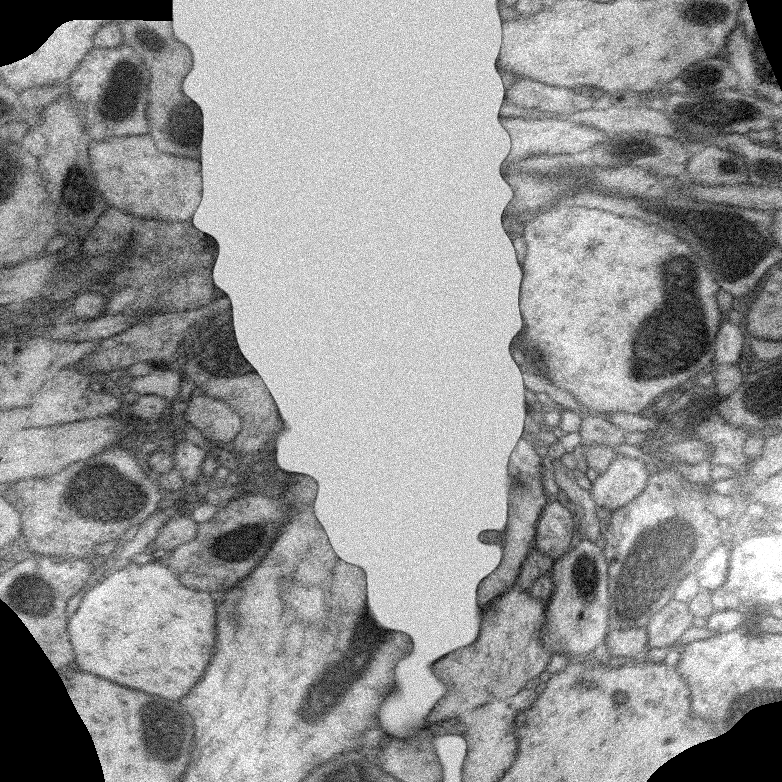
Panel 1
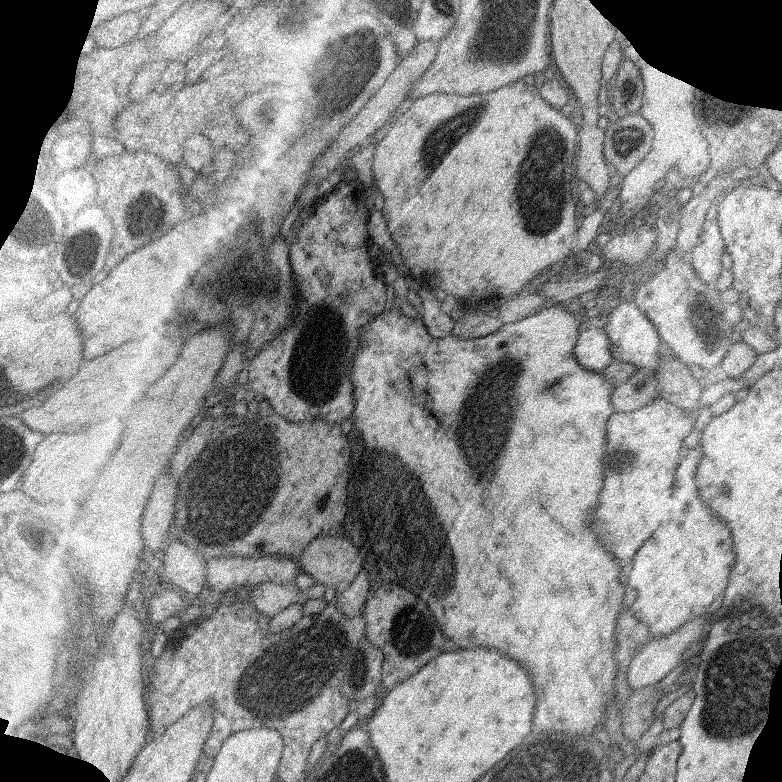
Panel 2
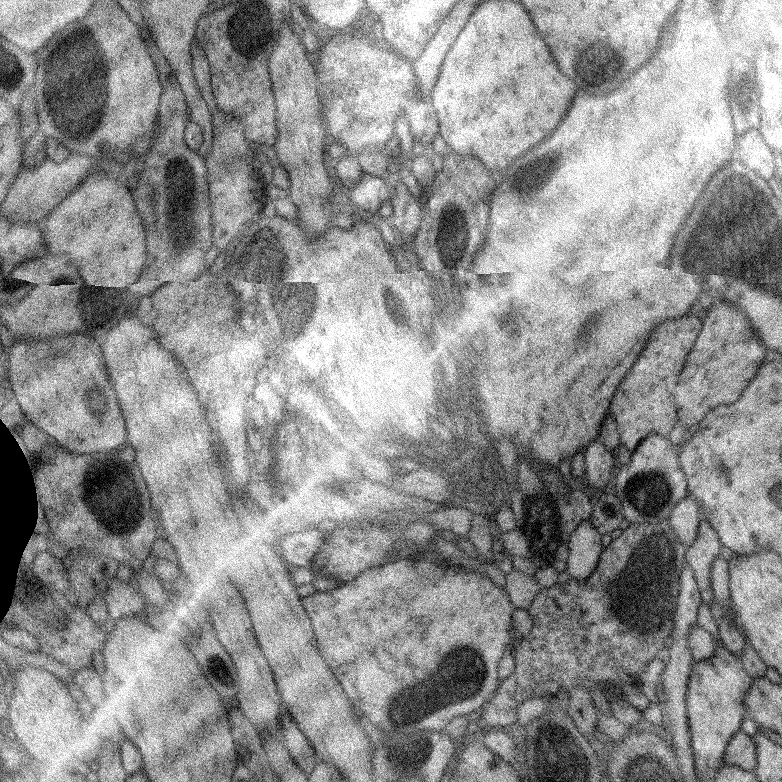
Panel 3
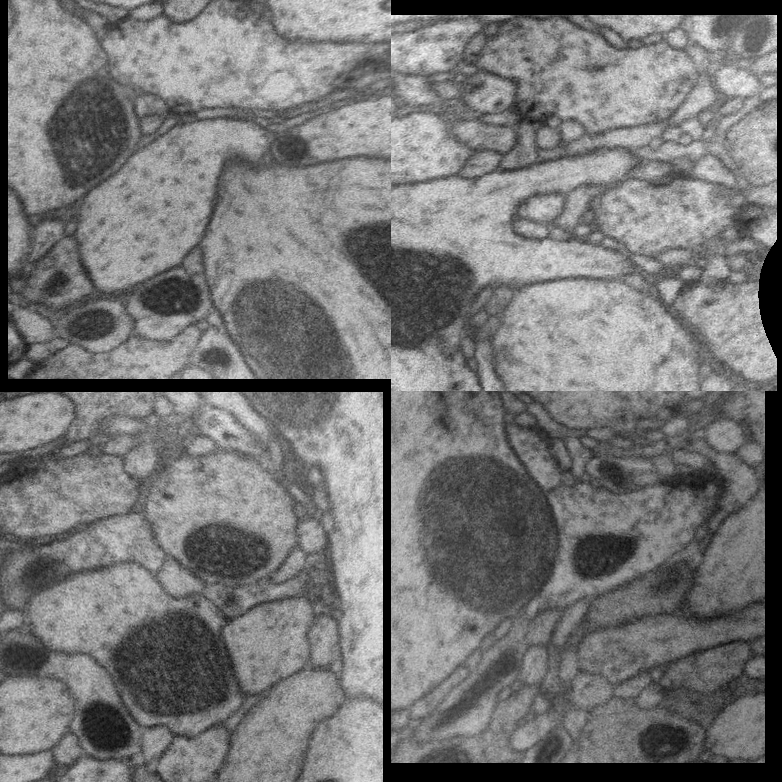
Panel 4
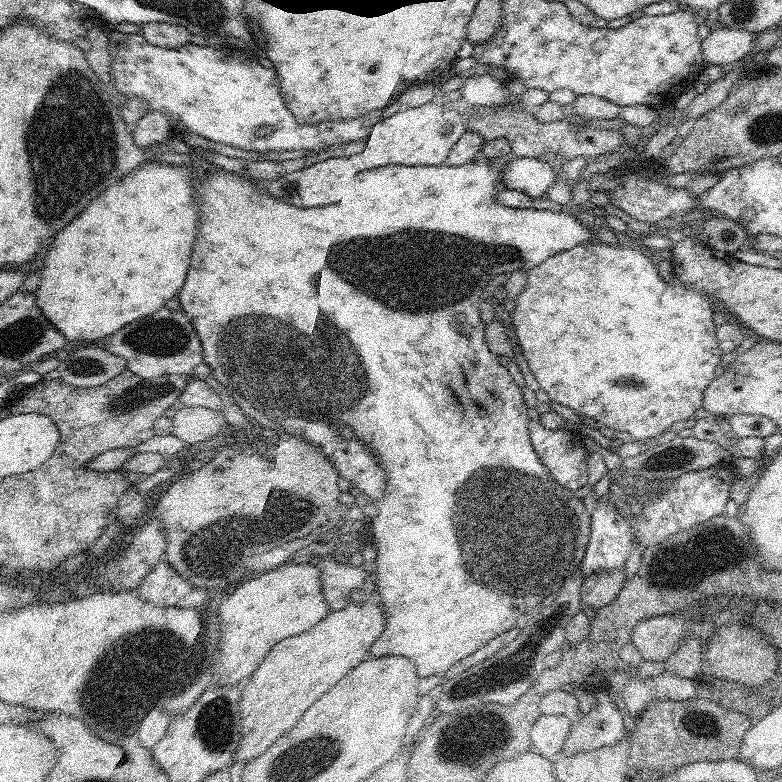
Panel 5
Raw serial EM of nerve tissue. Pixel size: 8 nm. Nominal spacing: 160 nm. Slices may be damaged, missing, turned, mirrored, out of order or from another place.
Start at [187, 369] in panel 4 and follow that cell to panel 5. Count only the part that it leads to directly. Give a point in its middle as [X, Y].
[196, 423]

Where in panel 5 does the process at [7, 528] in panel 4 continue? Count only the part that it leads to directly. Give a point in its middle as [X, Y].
[62, 502]

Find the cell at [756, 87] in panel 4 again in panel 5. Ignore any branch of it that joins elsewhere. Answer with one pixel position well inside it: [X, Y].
[722, 47]

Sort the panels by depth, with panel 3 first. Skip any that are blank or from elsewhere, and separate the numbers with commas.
3, 1, 2, 5, 4

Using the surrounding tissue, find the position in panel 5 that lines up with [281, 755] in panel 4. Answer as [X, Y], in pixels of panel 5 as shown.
[288, 713]

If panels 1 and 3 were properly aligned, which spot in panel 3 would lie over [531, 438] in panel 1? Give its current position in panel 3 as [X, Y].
[529, 502]

